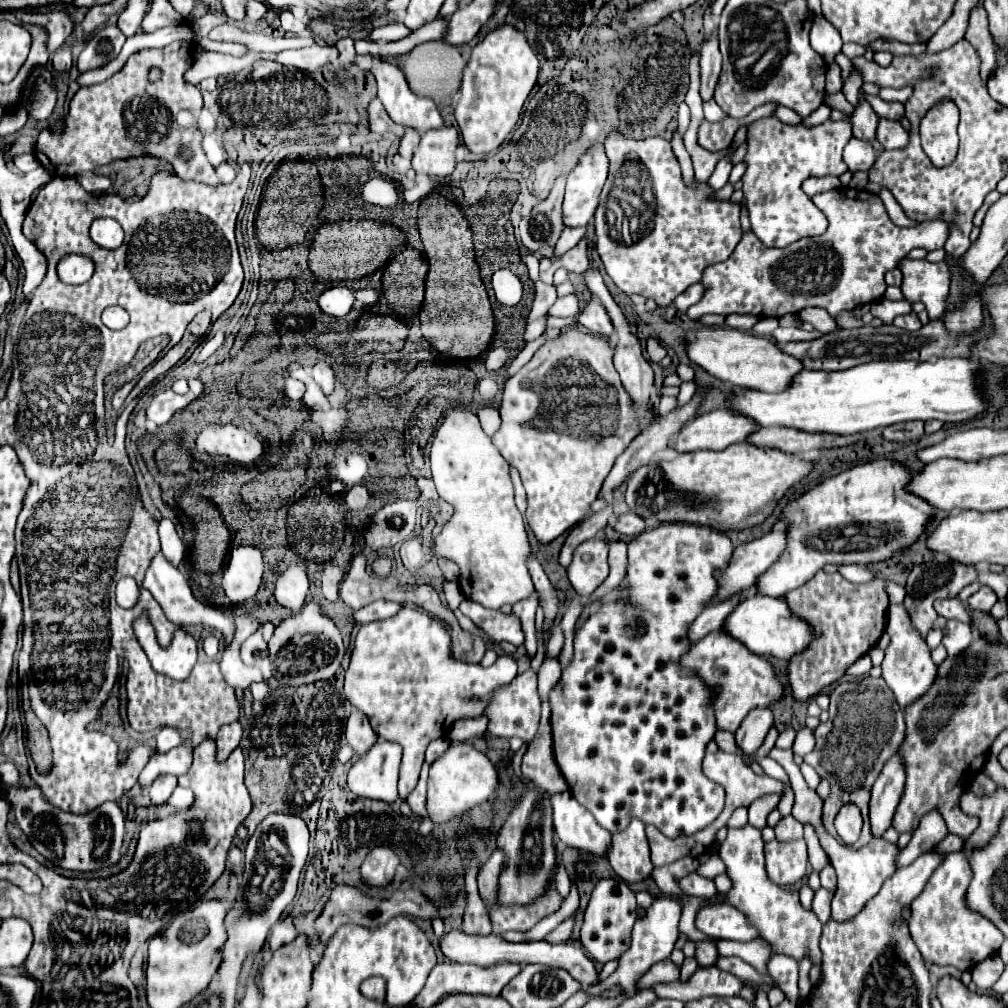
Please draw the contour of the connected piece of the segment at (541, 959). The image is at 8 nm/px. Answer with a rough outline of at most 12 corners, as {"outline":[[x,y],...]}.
{"outline":[[444,932],[458,964],[544,964],[594,986],[596,968],[574,944],[508,942],[502,934]]}

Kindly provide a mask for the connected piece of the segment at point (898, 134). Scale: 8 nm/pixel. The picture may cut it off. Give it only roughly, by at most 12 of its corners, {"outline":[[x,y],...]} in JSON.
{"outline":[[880,120],[876,140],[884,150],[904,150],[908,132]]}

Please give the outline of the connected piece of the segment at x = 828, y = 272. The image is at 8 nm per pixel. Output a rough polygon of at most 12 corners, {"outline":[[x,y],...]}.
{"outline":[[816,194],[822,236],[768,248],[744,232],[688,310],[832,318],[880,300],[950,222],[890,220],[880,196]]}

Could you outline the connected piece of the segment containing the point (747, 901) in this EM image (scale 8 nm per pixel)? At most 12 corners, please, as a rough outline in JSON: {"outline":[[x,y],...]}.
{"outline":[[730,828],[718,854],[742,910],[776,954],[820,962],[822,926],[768,882],[762,832]]}

